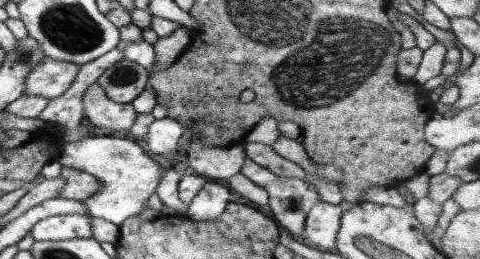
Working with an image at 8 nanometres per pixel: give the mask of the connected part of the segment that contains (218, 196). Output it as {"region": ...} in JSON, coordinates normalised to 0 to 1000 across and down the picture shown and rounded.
{"region":[[[435,695],[406,780],[390,792],[390,819],[381,834],[398,853],[448,853],[460,838],[479,776],[485,776],[485,741],[452,699]]]}

